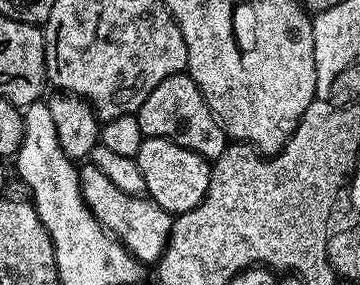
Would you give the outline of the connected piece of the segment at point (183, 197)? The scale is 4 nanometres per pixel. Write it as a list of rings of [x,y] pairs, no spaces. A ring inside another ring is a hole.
[[[146,137],[143,147],[139,147],[137,162],[139,171],[143,171],[145,193],[168,213],[186,213],[204,199],[211,165],[195,151],[187,151],[187,147],[179,147],[179,143],[171,143],[167,139]]]

